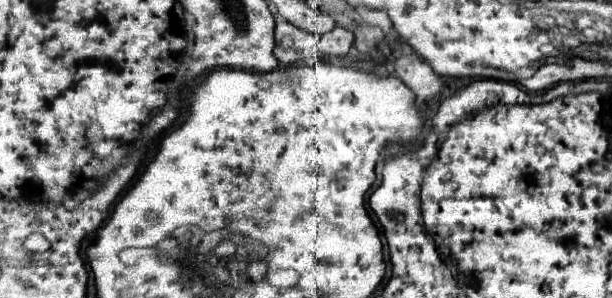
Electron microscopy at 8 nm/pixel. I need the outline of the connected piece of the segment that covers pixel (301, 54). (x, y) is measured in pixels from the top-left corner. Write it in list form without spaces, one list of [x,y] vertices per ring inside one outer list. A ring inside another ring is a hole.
[[[280,22],[276,26],[276,48],[274,56],[282,66],[296,64],[300,60],[308,60],[316,56],[318,38],[306,30],[300,30],[288,22]]]

